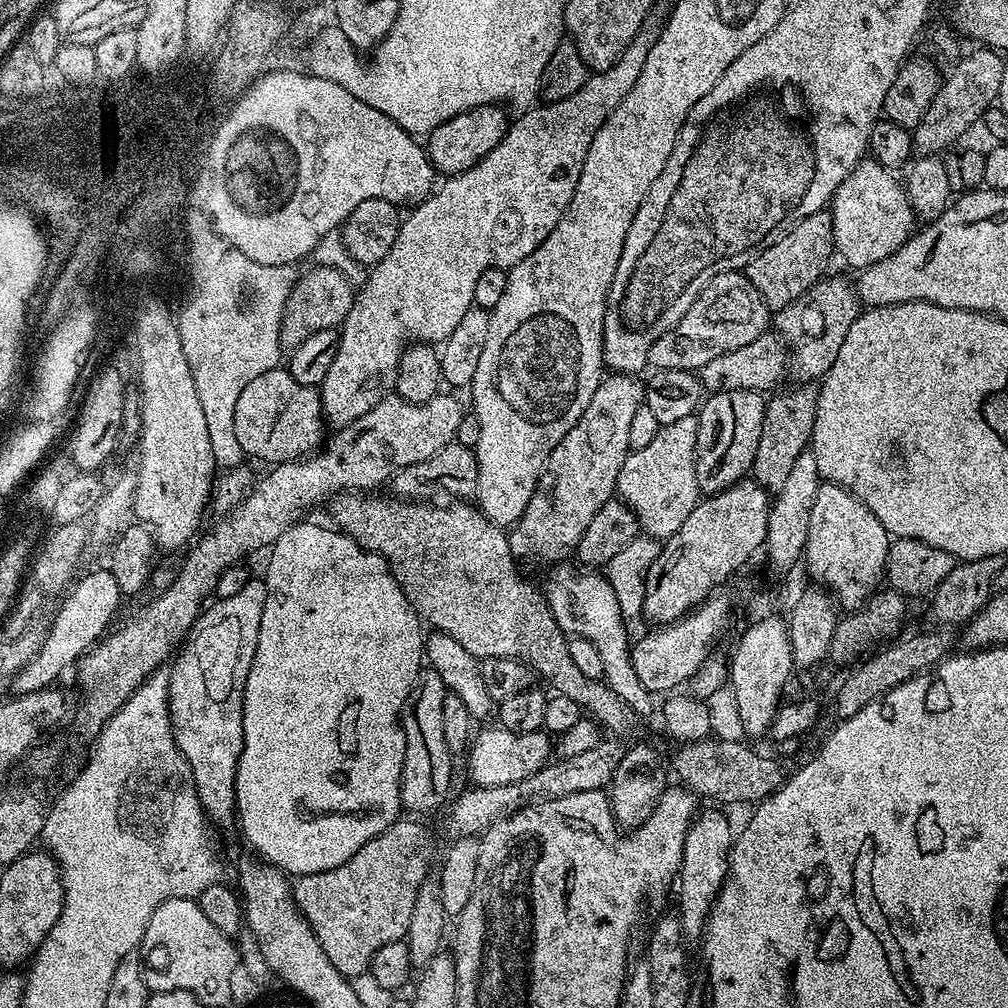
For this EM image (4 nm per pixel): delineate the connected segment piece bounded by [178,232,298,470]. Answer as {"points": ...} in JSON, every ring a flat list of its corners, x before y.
{"points":[[212,233,200,236,200,244,196,244,193,252,195,277,190,285,188,305,185,306,178,323,182,350,186,353,186,362,190,362,190,374,194,378,194,390,198,390,198,402,202,402,202,414,206,414,206,431,210,434,210,450,214,454,217,469,227,470,239,468,246,457,242,446,238,446,238,438,234,438,234,406,238,406,238,398,258,374,266,374,266,370,277,367,281,363,280,327,282,314,298,279,297,269,290,264,282,266,266,266,262,262,254,262,254,258,246,258,242,250,230,246,227,242,212,240]]}

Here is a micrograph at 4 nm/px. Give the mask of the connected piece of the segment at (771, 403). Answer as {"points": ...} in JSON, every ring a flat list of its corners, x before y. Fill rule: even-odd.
{"points":[[804,382,792,387,796,388,790,389,789,392,777,391,771,397,773,400,769,399,764,405,762,438,758,438,758,454,754,454,750,473,751,479,761,484,763,488,767,488,772,494,775,494,786,483,786,478,798,454,802,454,809,447,814,430,817,385]]}

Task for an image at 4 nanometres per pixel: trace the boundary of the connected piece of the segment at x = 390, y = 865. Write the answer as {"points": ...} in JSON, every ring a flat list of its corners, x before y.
{"points":[[401,818,393,822,378,838,370,838,354,858,342,862,334,870,318,874,306,874,292,884,292,896,306,922,314,930,326,958,343,976,355,978,367,973,372,967,374,954,390,942,404,940,410,926,410,914,414,914,414,898,418,898,418,888,430,875,432,864,432,844,428,832,419,824,419,819]]}

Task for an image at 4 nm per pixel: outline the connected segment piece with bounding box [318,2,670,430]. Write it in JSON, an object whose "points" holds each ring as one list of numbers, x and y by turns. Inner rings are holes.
{"points":[[657,3,614,66,592,72,588,81,579,90,574,90,570,98,553,100,519,113,514,122,509,123,502,142,498,142,498,146,494,146,494,150,490,150,480,164,470,166,470,170,457,176,447,177,441,188,439,185,409,211,413,211,409,216,407,213,401,219,398,238,394,238,390,254,386,254,382,262,371,265,368,281,355,293,350,314,346,314,338,329,338,354,334,354,334,362,318,386,320,411,331,427,333,424,333,429,339,430,362,418,366,410,395,389,396,367,405,348,413,342,436,346,454,334,466,310,474,307,474,282,478,282,486,270,513,268,522,262,522,258,534,254,534,250,542,246,554,226,558,226,566,206,570,206,570,198,574,194,574,186,578,186,578,174,582,174,582,162,586,162,586,150,590,150,594,134,598,134,606,118,618,110,622,98,626,98,634,82,638,82,642,66,646,66,646,54,650,54,659,38,669,11,669,5]]}

